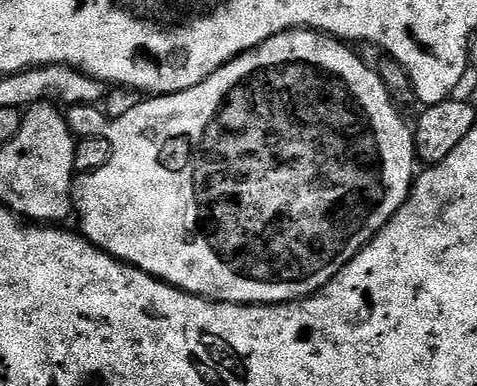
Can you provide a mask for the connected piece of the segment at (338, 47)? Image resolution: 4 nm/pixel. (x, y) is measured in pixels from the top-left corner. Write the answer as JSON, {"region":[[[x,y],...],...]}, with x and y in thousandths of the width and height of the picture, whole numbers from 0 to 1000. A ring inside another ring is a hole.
{"region":[[[642,75],[593,80],[587,91],[564,96],[553,111],[532,122],[528,132],[518,132],[514,140],[497,145],[488,158],[480,158],[463,179],[455,179],[455,189],[447,189],[430,210],[421,210],[421,220],[405,220],[405,231],[388,231],[379,241],[363,241],[361,246],[308,251],[285,264],[283,277],[270,282],[270,293],[262,293],[262,303],[239,308],[241,332],[233,339],[235,355],[226,363],[237,376],[229,417],[220,417],[220,427],[212,427],[212,438],[201,443],[159,451],[149,477],[153,557],[155,565],[166,565],[168,591],[164,588],[164,596],[174,617],[197,640],[205,640],[208,648],[222,650],[237,668],[249,671],[258,681],[270,681],[279,692],[296,694],[304,707],[319,712],[323,723],[340,723],[356,744],[375,744],[384,754],[394,754],[398,764],[417,764],[423,775],[438,775],[453,785],[612,785],[618,775],[637,775],[644,764],[671,754],[836,549],[836,534],[862,503],[866,466],[874,453],[870,355],[864,332],[857,319],[845,311],[851,306],[841,295],[836,280],[822,267],[792,181],[780,166],[776,174],[757,145],[742,142],[734,130],[742,132],[725,109],[679,91],[675,80],[646,80]]]}

